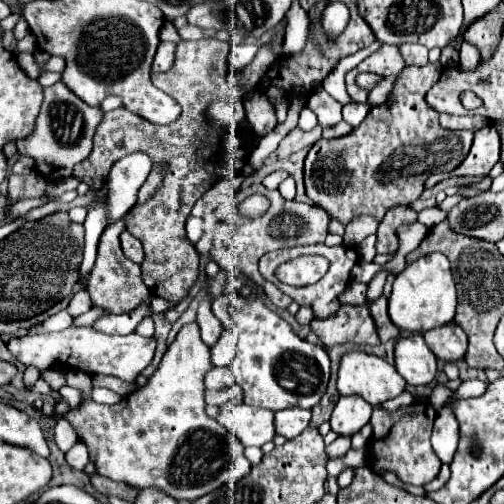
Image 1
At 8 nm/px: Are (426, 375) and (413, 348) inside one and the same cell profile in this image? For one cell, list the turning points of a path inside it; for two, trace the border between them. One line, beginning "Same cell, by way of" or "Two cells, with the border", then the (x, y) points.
Same cell, by way of (415, 362)

